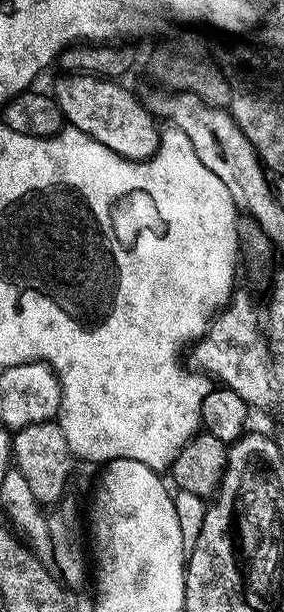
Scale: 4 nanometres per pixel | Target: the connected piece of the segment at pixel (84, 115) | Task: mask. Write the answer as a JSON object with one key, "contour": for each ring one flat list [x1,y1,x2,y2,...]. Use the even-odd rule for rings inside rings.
{"contour":[[71,73,63,78,67,79,56,85,53,98,63,112,64,120,89,136,92,143,100,143,118,158,132,161,146,161,160,150,161,134,155,128,156,116,140,100,138,103,119,81,90,73]]}

